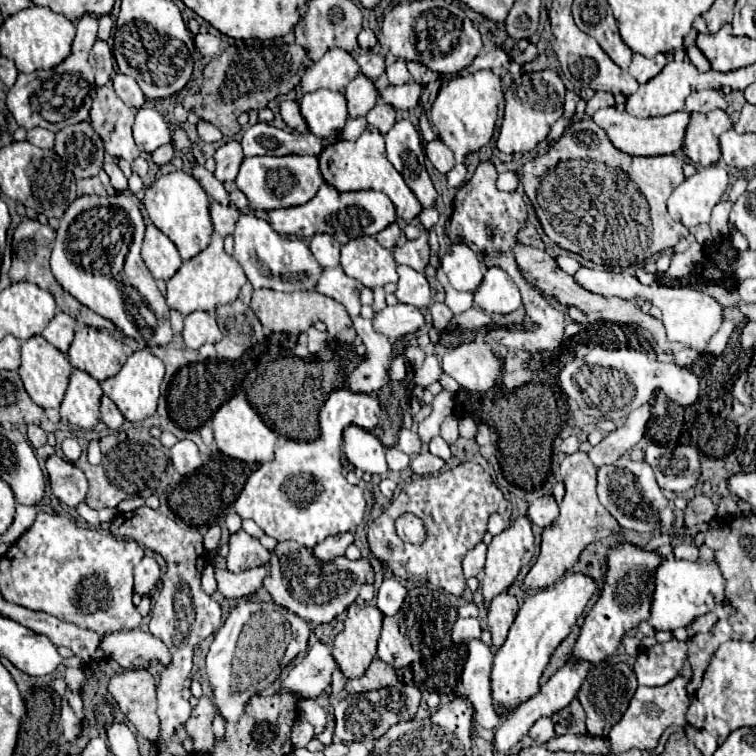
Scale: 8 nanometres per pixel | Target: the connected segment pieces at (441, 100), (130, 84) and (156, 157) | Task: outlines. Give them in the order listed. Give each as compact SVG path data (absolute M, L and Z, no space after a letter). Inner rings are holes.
M475 71L471 75L457 77L455 81L441 87L428 112L428 118L437 137L455 153L455 159L459 163L463 163L469 153L479 151L491 141L498 117L498 101L502 97L504 93L501 81L491 71Z
M117 73L113 79L113 87L115 93L121 97L123 103L127 103L133 109L141 109L145 105L145 95L141 93L141 87L137 85L137 81L133 81L133 77L125 77L123 73Z
M169 143L169 145L163 145L163 147L159 147L159 149L153 151L153 161L155 161L157 165L167 165L167 163L173 159L173 155L175 155L175 149L173 149L173 145Z

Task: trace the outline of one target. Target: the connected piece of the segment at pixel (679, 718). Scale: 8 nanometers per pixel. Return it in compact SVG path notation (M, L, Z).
M679 675L677 679L669 681L663 687L639 687L629 703L629 709L621 717L621 721L611 729L609 741L613 753L623 753L629 749L655 749L659 743L659 737L669 725L687 725L687 709L689 709L689 695L685 691L689 679Z

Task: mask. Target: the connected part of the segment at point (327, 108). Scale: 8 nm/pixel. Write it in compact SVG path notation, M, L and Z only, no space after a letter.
M317 89L299 101L307 127L317 137L339 137L347 119L345 95L341 91Z

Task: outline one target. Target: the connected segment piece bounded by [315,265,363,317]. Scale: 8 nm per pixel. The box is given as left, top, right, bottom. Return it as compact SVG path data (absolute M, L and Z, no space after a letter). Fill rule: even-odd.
M337 265L333 269L323 269L321 271L321 277L315 285L315 289L327 297L333 297L335 301L339 301L349 317L355 317L359 315L361 311L361 303L359 303L359 291L361 291L361 283L347 277L345 271Z

